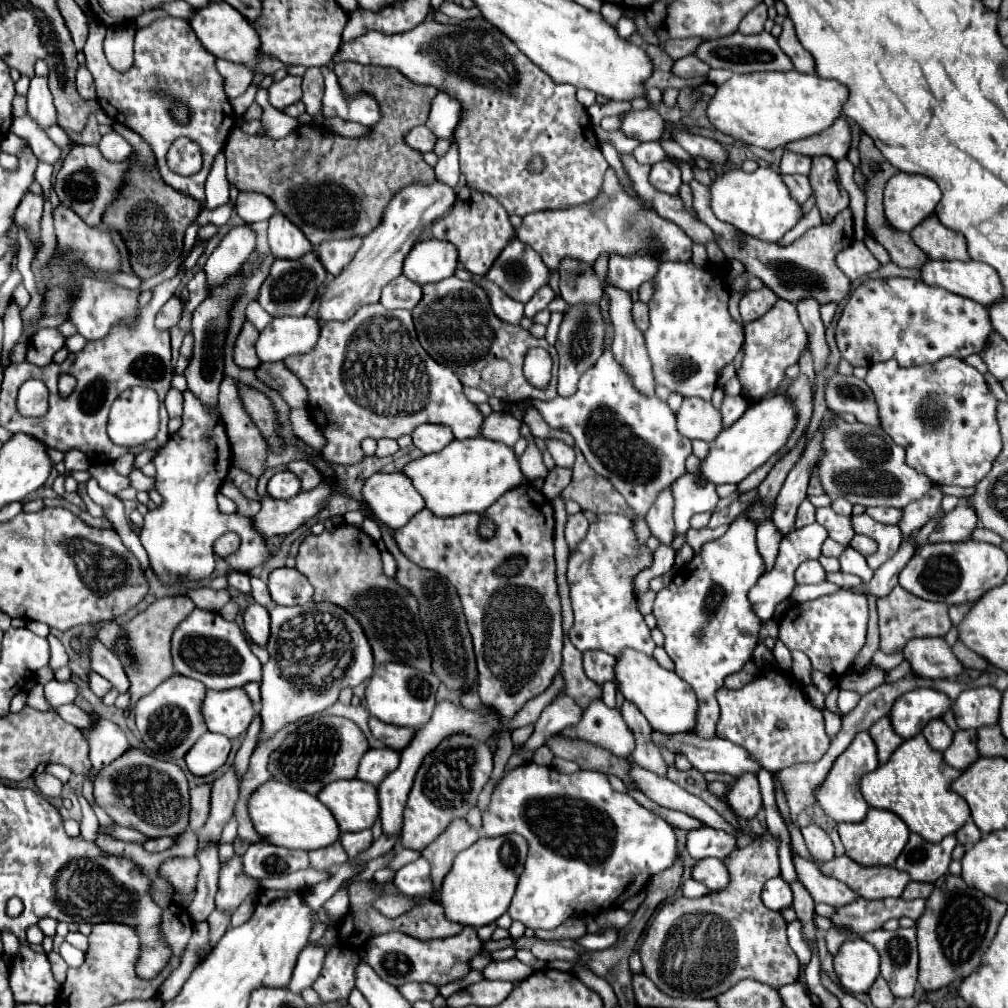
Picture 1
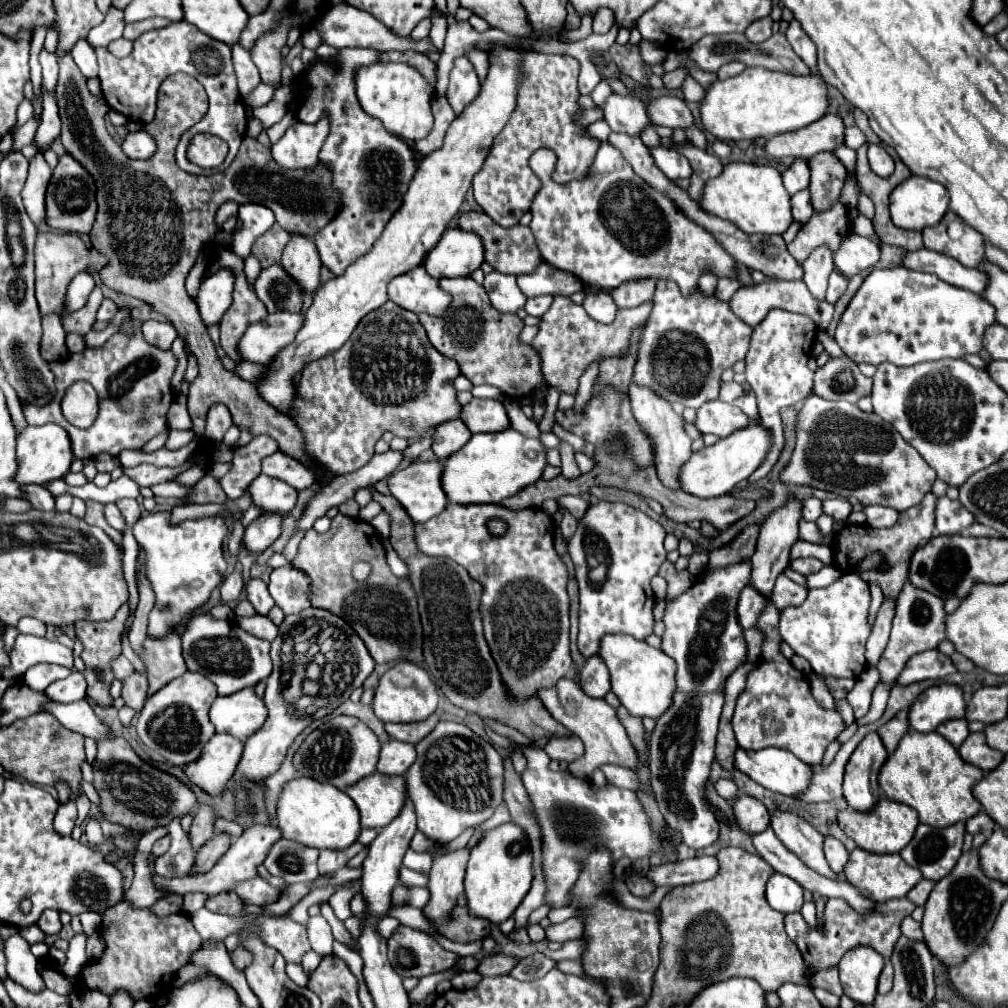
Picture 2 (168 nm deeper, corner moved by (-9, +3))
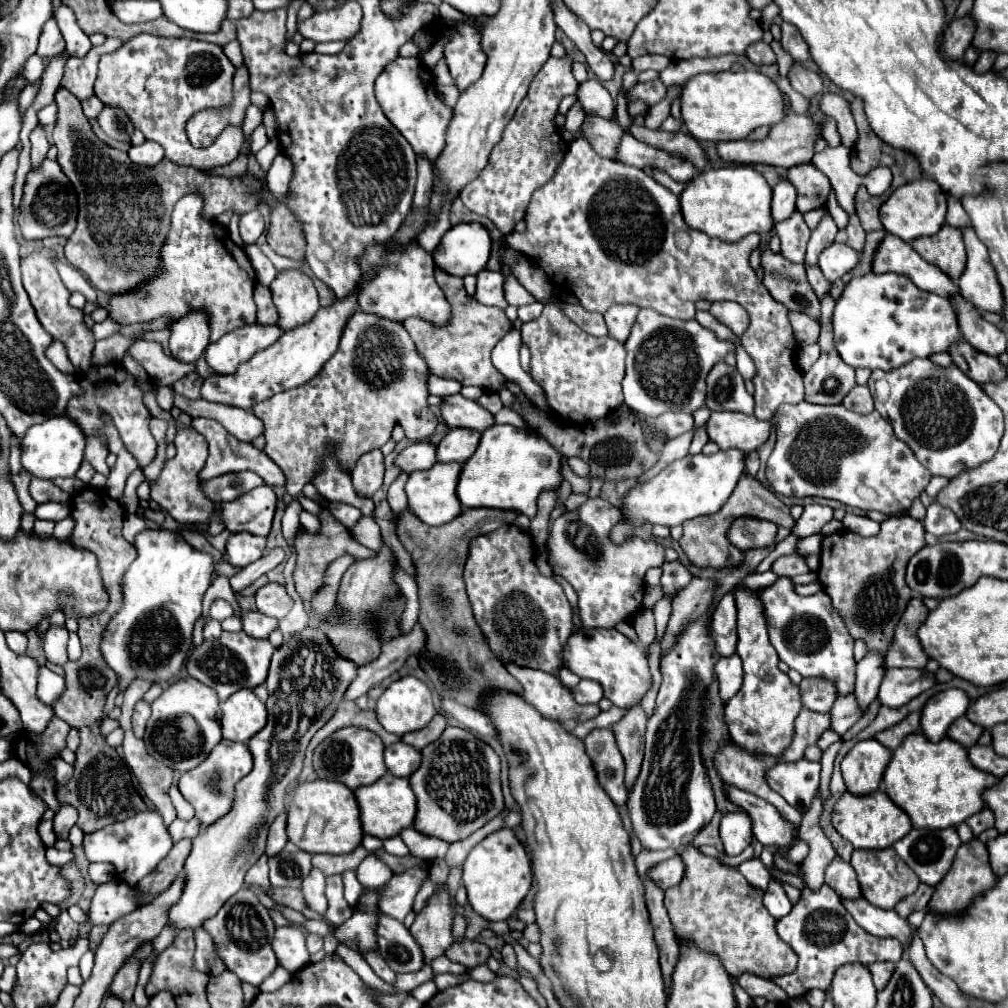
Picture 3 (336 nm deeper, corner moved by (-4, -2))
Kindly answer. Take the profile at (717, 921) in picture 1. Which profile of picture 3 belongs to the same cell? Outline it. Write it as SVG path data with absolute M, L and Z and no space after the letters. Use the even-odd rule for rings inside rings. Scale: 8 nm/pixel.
M697 846L681 850L687 872L679 886L665 890L665 908L677 936L689 936L699 948L717 954L731 976L753 972L761 978L783 976L795 970L797 958L775 932L775 918L761 902L763 892L751 886L735 868L719 864L715 858L699 852Z

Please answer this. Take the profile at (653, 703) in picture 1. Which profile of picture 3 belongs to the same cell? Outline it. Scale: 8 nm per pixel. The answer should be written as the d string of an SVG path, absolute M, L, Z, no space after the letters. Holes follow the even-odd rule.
M575 628L563 650L563 666L579 678L599 682L605 690L605 698L619 708L637 706L651 688L651 672L645 652L615 628Z

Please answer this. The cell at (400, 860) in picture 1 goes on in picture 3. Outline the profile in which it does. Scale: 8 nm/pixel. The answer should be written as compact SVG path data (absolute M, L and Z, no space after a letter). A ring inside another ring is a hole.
M263 854L259 858L259 862L255 862L255 866L247 872L245 876L245 882L247 884L261 884L265 890L271 886L269 884L269 878L267 878L267 872L269 872L269 866L267 866L267 856Z

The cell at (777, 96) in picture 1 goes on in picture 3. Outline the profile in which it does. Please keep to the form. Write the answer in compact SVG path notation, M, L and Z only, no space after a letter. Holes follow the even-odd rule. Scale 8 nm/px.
M755 70L703 72L691 76L681 86L679 100L683 124L697 140L743 140L757 126L775 126L783 120L783 92L771 78Z

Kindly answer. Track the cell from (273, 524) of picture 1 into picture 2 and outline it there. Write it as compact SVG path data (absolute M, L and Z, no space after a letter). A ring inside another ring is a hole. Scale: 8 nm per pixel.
M262 513L244 531L244 543L250 551L268 549L282 533L282 519L286 513Z

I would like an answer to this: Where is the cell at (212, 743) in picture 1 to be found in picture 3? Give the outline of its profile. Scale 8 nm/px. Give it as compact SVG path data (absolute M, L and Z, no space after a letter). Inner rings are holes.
M221 740L197 768L181 774L179 790L185 796L185 800L195 808L195 818L201 822L201 826L217 822L231 810L235 800L235 782L239 782L247 772L251 772L251 768L253 756L247 744Z

